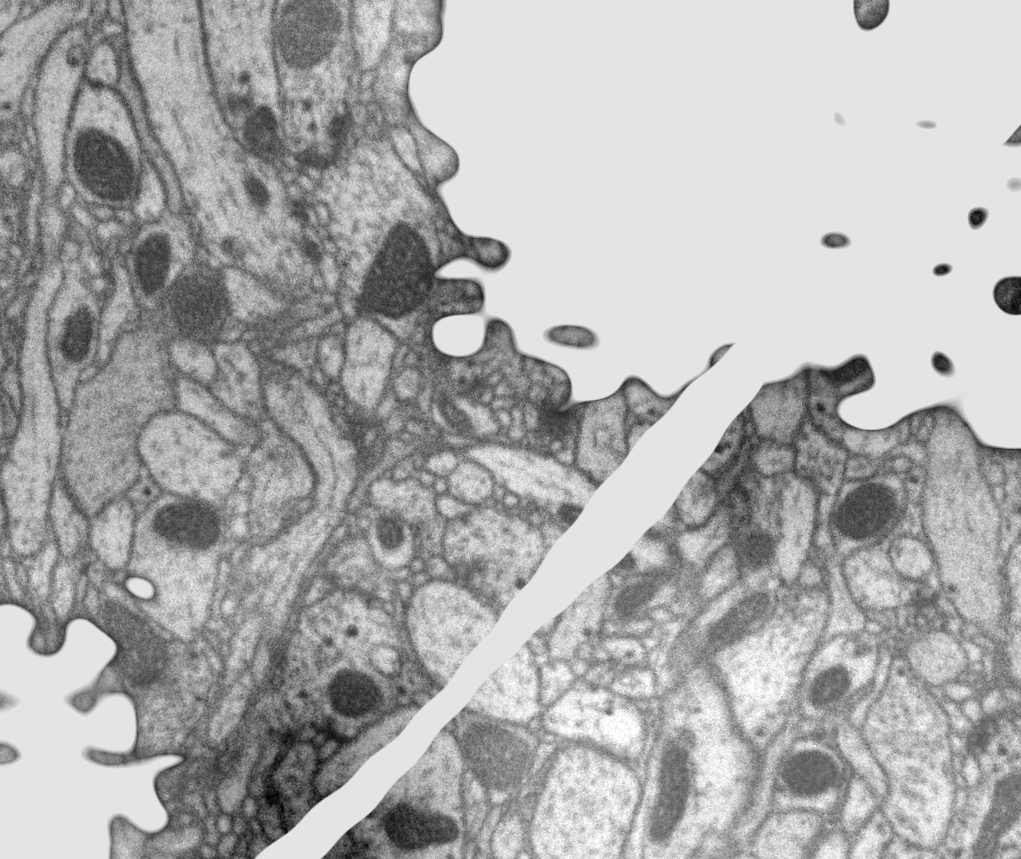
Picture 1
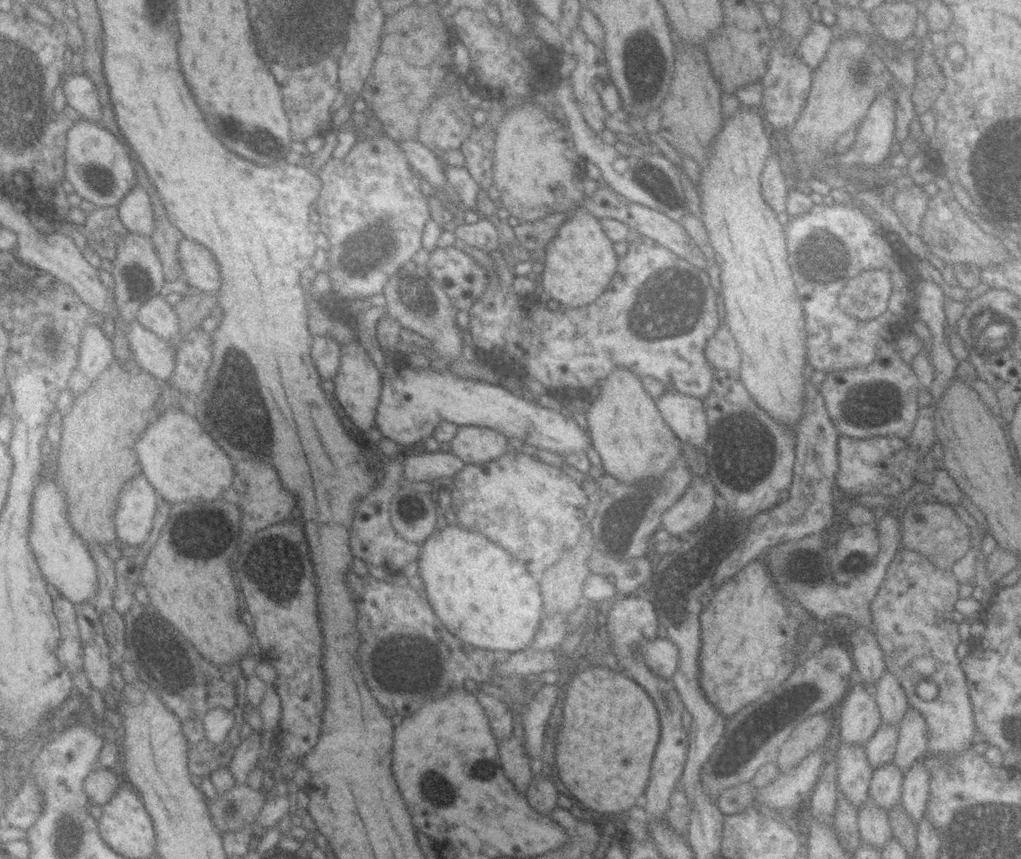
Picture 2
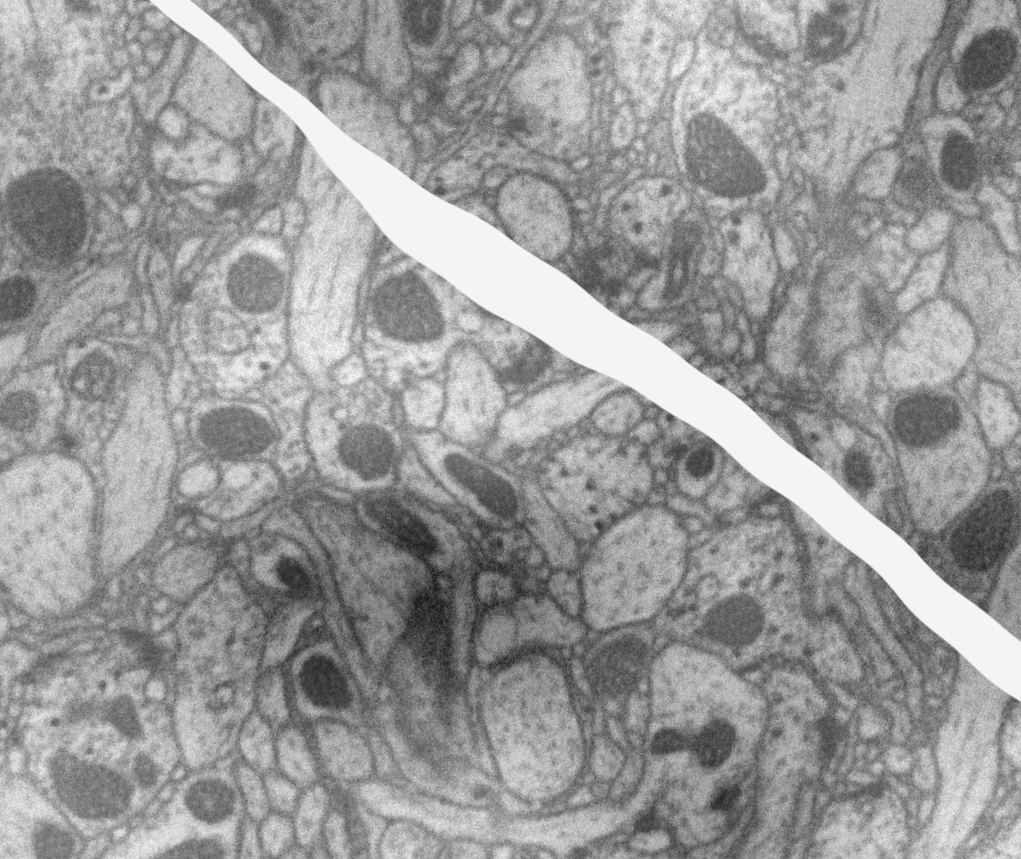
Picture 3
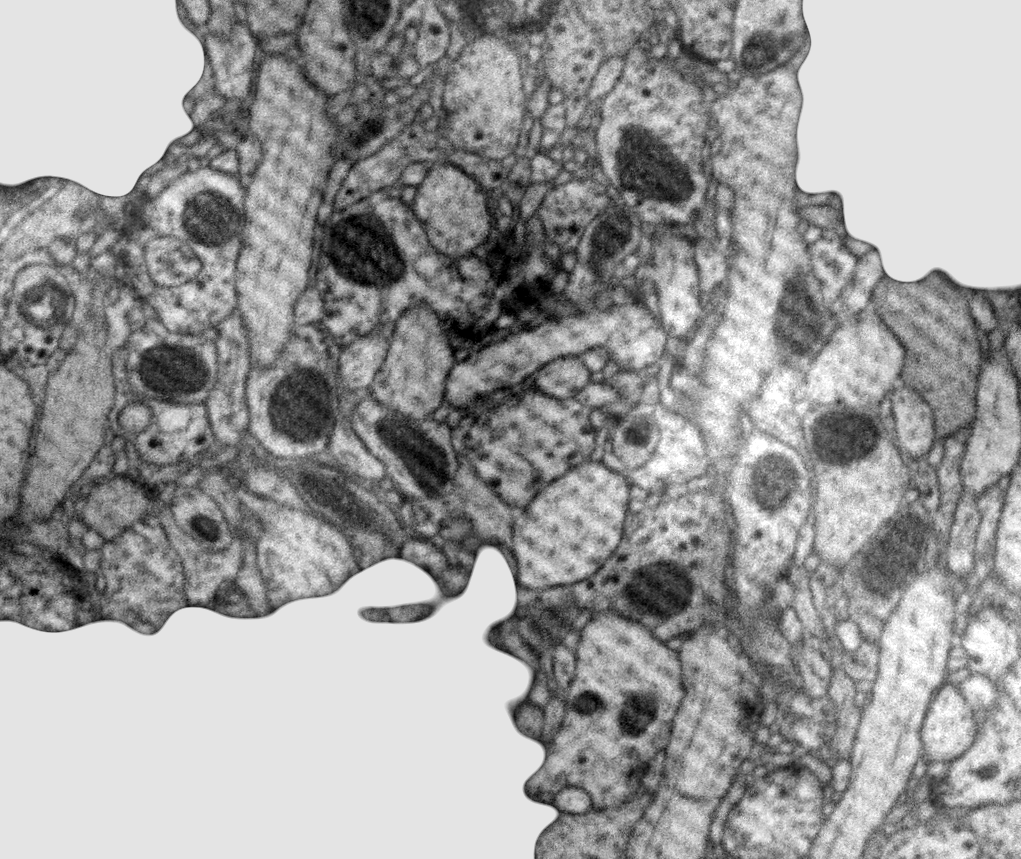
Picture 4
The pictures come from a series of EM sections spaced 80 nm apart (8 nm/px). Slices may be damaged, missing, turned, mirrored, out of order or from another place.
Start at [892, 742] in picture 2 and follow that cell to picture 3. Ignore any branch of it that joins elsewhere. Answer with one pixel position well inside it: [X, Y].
[283, 795]

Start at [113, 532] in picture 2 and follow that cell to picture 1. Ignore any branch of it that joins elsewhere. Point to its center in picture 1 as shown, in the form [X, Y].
[98, 461]

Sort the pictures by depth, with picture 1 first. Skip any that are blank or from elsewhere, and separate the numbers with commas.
1, 3, 4, 2

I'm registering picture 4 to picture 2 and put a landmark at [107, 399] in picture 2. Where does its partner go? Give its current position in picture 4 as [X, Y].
[931, 303]

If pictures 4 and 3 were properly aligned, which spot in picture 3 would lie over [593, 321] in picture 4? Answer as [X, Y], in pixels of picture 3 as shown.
[677, 317]

